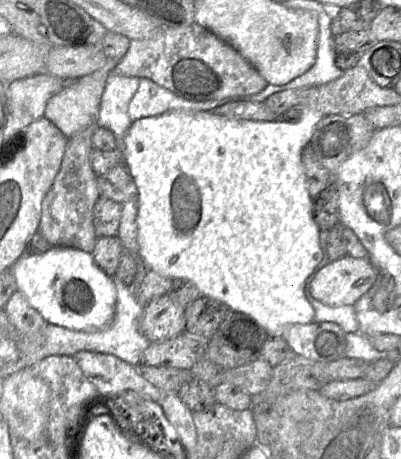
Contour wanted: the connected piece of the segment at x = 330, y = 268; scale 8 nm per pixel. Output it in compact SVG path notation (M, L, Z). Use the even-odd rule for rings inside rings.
M343 256L321 268L309 284L311 296L329 306L353 306L375 281L367 259Z

